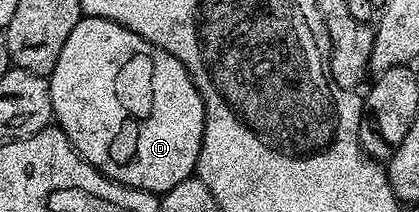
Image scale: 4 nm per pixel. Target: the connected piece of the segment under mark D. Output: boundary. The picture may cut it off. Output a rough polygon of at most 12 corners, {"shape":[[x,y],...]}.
{"shape":[[83,17],[51,114],[107,179],[195,175],[205,105],[137,33]]}

